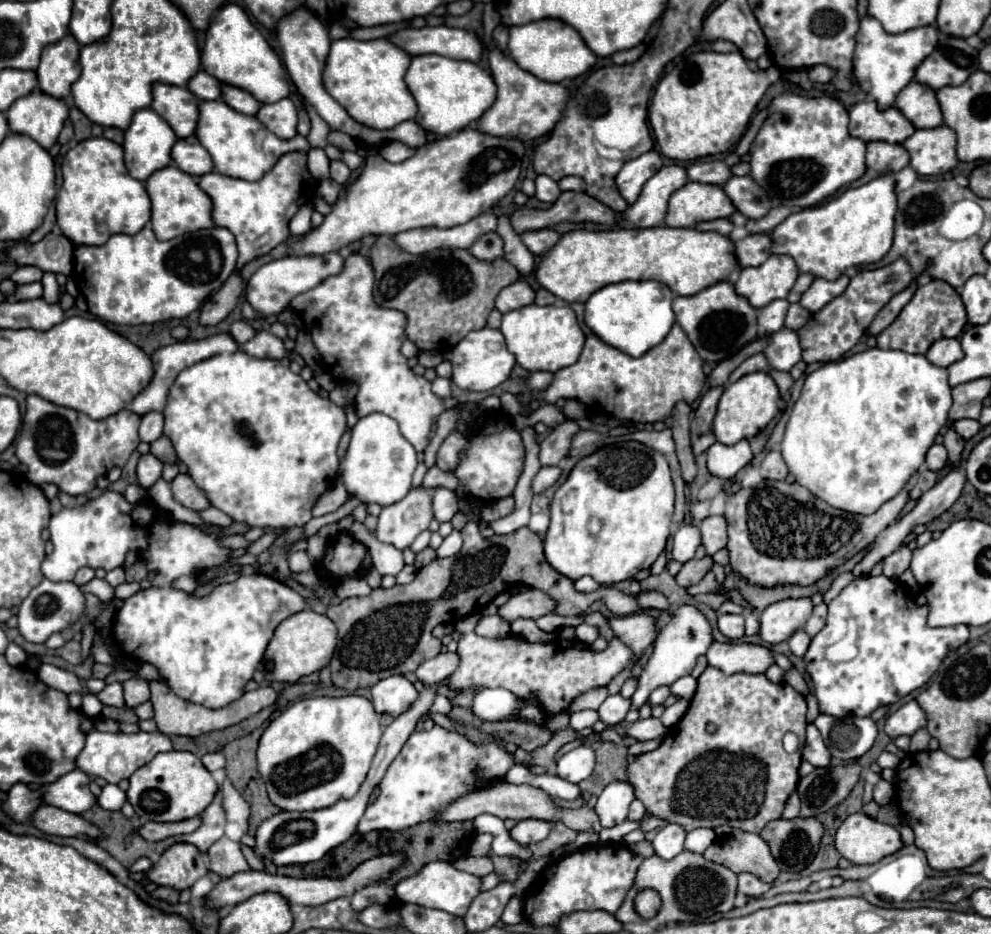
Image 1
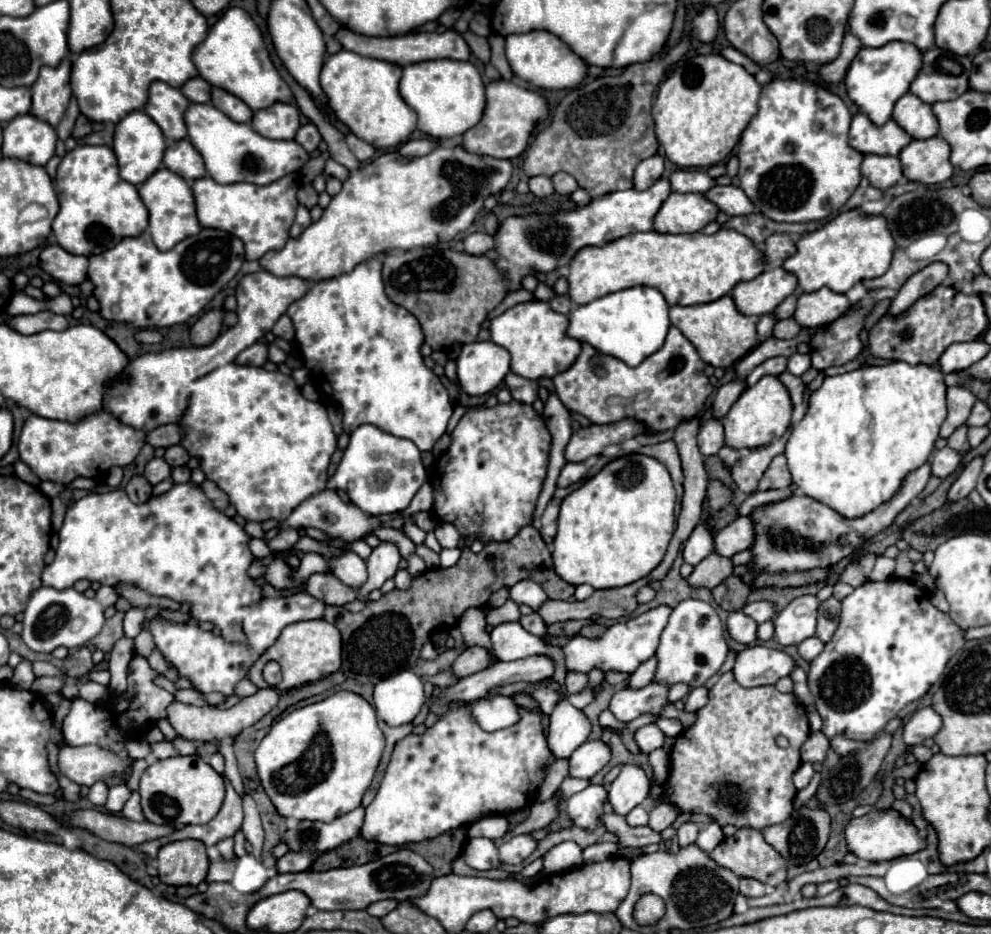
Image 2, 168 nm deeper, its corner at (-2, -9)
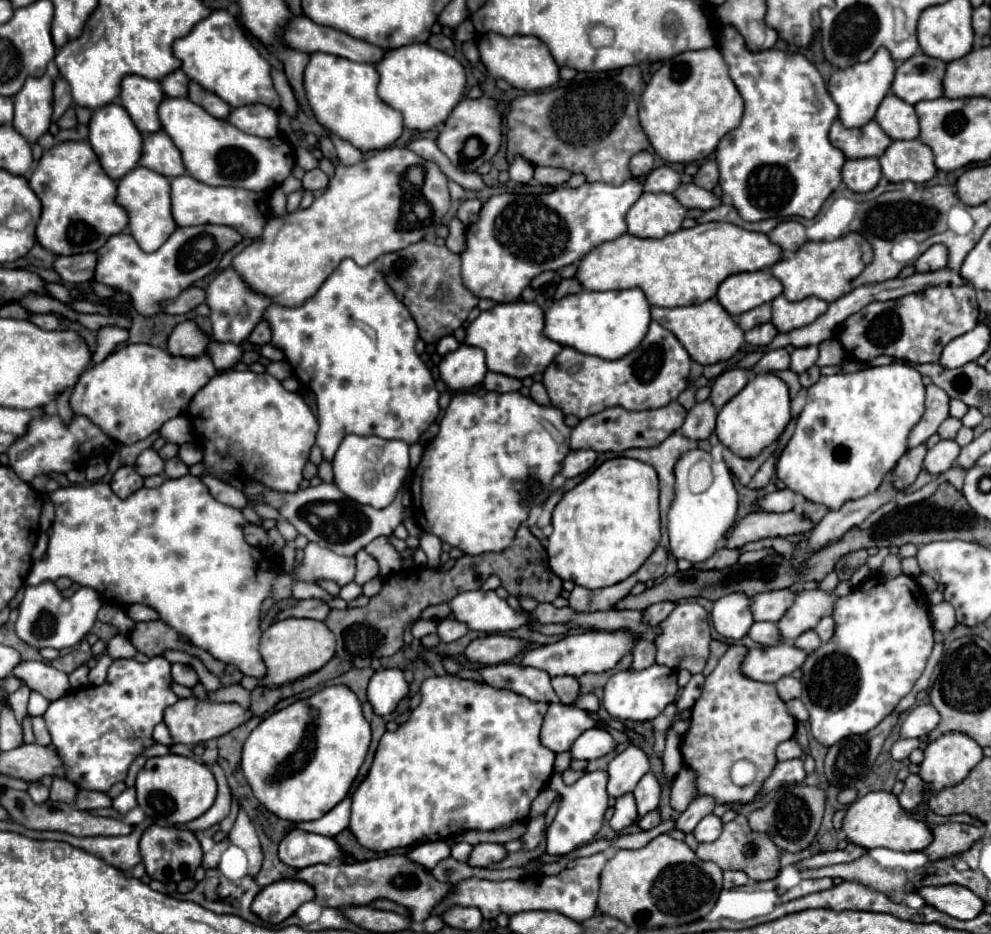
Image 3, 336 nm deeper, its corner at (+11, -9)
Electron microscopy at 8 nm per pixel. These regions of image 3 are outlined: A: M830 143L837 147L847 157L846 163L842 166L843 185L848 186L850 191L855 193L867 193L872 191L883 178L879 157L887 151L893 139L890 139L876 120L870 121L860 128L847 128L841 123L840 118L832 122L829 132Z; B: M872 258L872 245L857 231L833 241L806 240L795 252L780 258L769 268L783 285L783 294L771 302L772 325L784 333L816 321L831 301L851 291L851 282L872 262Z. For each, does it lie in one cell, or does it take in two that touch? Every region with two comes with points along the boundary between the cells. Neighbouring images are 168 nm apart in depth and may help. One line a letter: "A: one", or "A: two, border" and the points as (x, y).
A: two, border (878, 158), (861, 157), (847, 159)
B: two, border (783, 293), (789, 300), (800, 300), (806, 296), (817, 296), (828, 304)

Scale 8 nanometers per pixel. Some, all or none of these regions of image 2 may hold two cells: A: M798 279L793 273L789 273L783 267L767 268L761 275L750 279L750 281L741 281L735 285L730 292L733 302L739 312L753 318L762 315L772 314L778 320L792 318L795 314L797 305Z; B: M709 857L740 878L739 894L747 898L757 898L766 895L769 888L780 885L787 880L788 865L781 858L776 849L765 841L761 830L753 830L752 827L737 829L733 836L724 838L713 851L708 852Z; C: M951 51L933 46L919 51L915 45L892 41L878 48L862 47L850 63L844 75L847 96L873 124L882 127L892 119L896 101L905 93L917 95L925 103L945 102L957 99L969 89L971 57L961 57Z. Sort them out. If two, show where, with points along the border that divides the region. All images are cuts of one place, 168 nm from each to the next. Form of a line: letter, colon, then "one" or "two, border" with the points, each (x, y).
A: two, border (796, 293), (789, 294), (772, 313)
B: two, border (740, 878), (743, 876), (756, 878), (769, 887)
C: two, border (922, 52), (920, 55), (920, 68), (909, 84), (909, 91)

